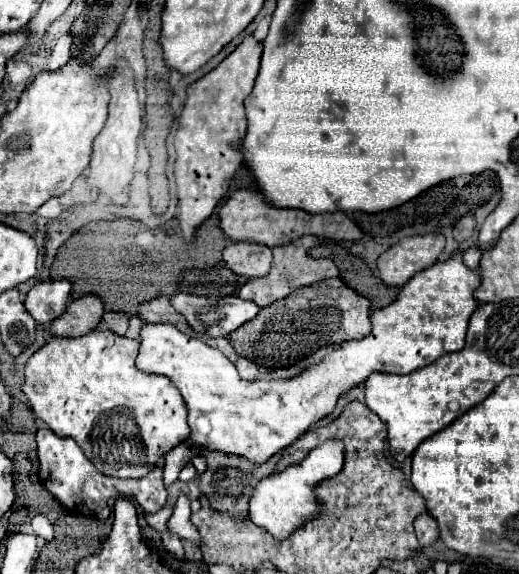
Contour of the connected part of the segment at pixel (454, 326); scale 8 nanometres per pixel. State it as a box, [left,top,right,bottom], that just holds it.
[137,251,481,487]

